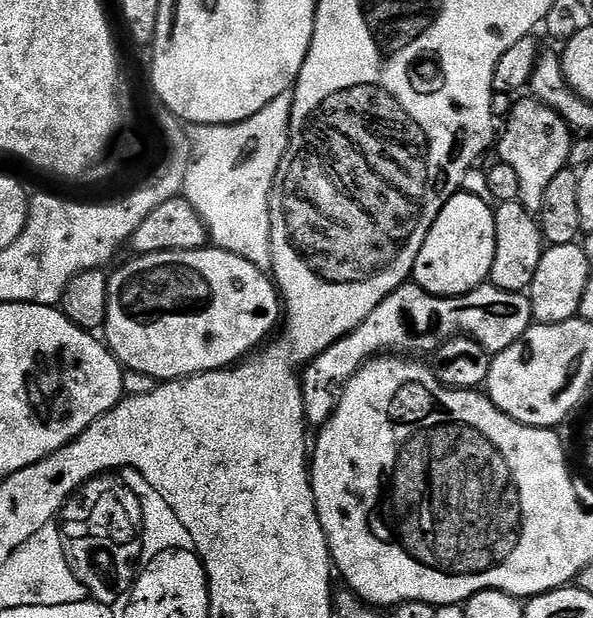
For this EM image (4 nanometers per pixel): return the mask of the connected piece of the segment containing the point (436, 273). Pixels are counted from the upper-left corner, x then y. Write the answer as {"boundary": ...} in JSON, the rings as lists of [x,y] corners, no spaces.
{"boundary":[[[458,192],[443,204],[435,224],[431,224],[431,232],[423,240],[423,248],[419,248],[419,256],[413,265],[412,281],[421,286],[428,294],[440,298],[454,298],[466,294],[479,286],[486,285],[491,264],[495,260],[495,220],[494,207],[480,199],[479,196]]]}

